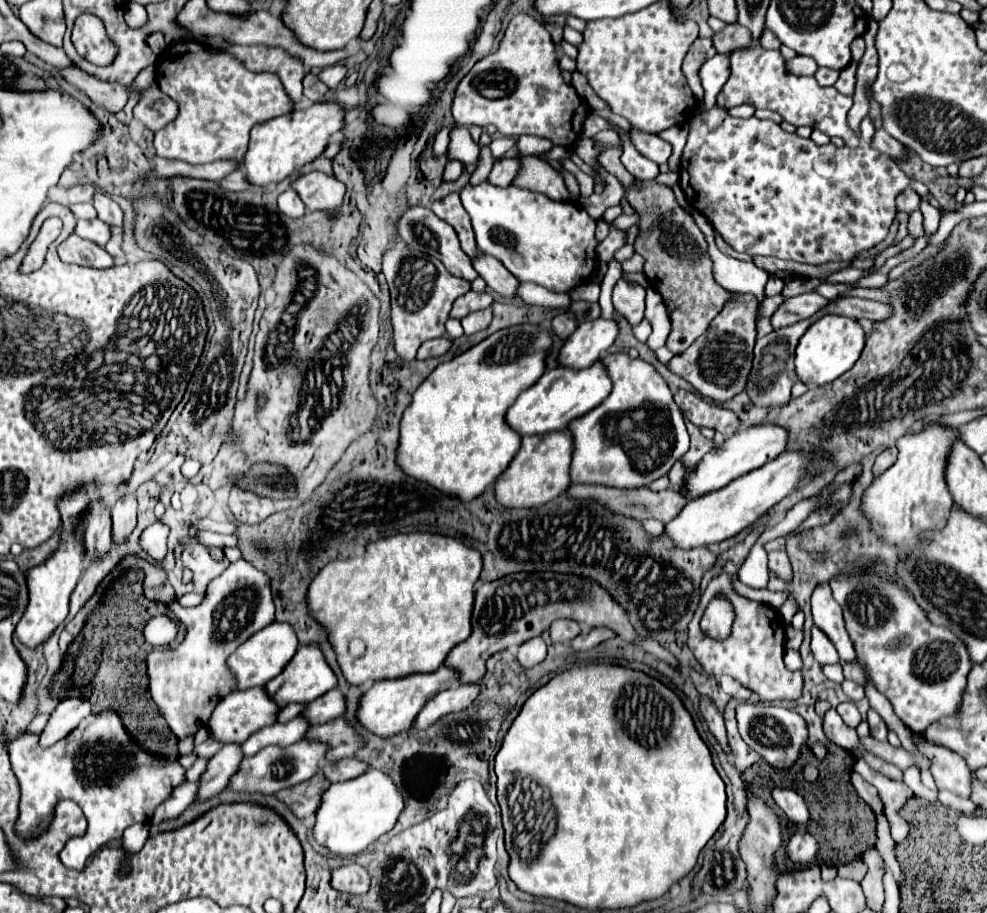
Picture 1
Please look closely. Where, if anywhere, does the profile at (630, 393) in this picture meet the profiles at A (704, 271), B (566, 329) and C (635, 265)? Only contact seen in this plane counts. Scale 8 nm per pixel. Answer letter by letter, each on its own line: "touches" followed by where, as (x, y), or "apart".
A: apart
B: apart
C: apart

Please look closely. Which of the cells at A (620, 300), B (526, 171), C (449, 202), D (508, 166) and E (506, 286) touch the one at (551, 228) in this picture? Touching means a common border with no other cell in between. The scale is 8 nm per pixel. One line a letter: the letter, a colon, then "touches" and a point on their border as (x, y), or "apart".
A: apart
B: touches (544, 194)
C: touches (469, 221)
D: touches (496, 185)
E: touches (501, 262)

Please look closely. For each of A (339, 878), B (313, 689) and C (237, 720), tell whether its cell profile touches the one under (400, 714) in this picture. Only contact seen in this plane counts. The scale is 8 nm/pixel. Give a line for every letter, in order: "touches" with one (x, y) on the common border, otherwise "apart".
A: apart
B: apart
C: apart

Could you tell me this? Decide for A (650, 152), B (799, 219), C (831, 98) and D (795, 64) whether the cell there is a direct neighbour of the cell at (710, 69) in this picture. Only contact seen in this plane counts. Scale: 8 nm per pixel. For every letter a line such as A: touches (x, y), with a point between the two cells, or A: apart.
A: apart
B: touches (708, 107)
C: touches (726, 81)
D: apart

